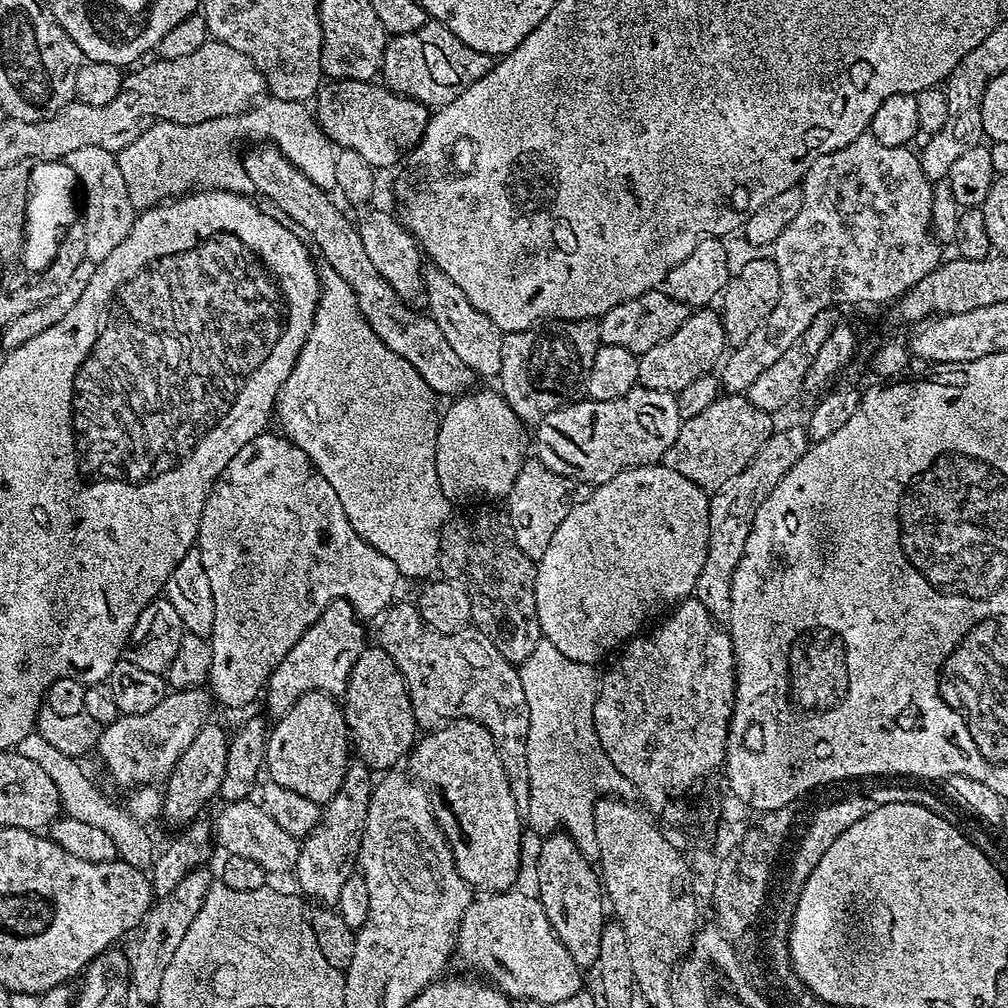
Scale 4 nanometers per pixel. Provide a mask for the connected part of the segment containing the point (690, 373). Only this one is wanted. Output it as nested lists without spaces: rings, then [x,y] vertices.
[[[711,307],[689,311],[686,322],[682,322],[666,342],[658,342],[658,346],[638,357],[639,387],[677,394],[694,379],[711,373],[725,359],[727,344],[719,311]]]

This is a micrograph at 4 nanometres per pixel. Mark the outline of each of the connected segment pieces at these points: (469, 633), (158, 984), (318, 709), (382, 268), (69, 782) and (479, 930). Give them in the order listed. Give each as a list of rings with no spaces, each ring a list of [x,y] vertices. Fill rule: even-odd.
[[[412,602],[393,603],[380,622],[379,647],[394,658],[394,666],[398,666],[406,682],[417,725],[435,730],[449,720],[473,720],[486,726],[496,743],[496,753],[502,758],[510,790],[517,801],[527,801],[530,770],[526,762],[526,738],[530,734],[530,706],[526,706],[519,667],[511,664],[479,628],[469,626],[454,634],[442,634],[425,622]]]
[[[203,868],[192,871],[178,882],[172,892],[159,897],[154,903],[144,921],[141,924],[137,935],[138,940],[134,950],[129,957],[129,985],[140,995],[144,1004],[152,1005],[159,1001],[162,990],[163,975],[166,974],[166,967],[170,966],[183,935],[190,930],[190,923],[198,916],[202,908],[202,902],[214,883],[214,878],[209,874],[209,869]]]
[[[307,692],[298,698],[298,702],[294,702],[294,706],[290,706],[285,716],[279,717],[271,725],[264,759],[267,779],[323,806],[338,794],[338,786],[342,786],[342,778],[350,763],[348,750],[350,754],[350,733],[348,723],[344,720],[343,707],[324,692]]]
[[[369,207],[367,210],[364,211],[368,211],[369,212],[364,212],[361,214],[360,216],[360,220],[357,219],[355,221],[355,225],[356,225],[356,230],[358,232],[358,234],[361,235],[362,238],[362,245],[363,245],[363,249],[366,250],[367,253],[367,257],[370,258],[371,262],[374,262],[374,267],[376,270],[378,270],[378,274],[382,276],[382,278],[384,278],[386,280],[386,282],[388,282],[390,284],[390,287],[392,290],[394,290],[394,294],[396,294],[398,296],[398,298],[402,301],[404,301],[404,303],[411,305],[411,306],[416,306],[419,305],[421,303],[421,301],[423,301],[425,299],[426,293],[424,290],[424,273],[426,271],[425,265],[420,265],[420,260],[422,261],[422,249],[420,247],[419,244],[417,244],[416,239],[413,238],[411,232],[408,231],[407,228],[404,227],[403,223],[401,223],[401,221],[399,219],[396,220],[394,217],[391,216],[390,213],[388,212],[379,212],[378,209],[376,208],[372,208]]]
[[[35,730],[22,738],[16,750],[32,762],[38,762],[42,770],[53,779],[54,786],[58,789],[61,811],[65,815],[105,831],[114,841],[117,857],[128,865],[140,871],[147,871],[151,867],[156,857],[156,849],[154,850],[147,825],[136,820],[125,807],[118,808],[114,803],[106,801],[103,792],[90,780],[75,757],[55,749]]]
[[[516,891],[473,899],[458,926],[455,955],[513,1001],[533,1000],[553,1006],[581,991],[582,970],[554,934],[539,895]]]

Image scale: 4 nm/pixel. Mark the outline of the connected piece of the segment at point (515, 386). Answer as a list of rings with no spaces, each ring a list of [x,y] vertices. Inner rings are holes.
[[[595,319],[553,320],[541,328],[509,332],[502,342],[498,391],[521,422],[544,420],[546,414],[585,395],[590,366],[594,366],[594,354],[600,345],[600,326]]]

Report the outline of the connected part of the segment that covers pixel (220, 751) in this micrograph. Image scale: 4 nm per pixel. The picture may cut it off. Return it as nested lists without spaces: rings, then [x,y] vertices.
[[[212,722],[205,723],[202,730],[198,730],[198,738],[190,742],[186,754],[178,758],[174,770],[168,775],[162,788],[164,801],[163,819],[173,820],[176,826],[187,826],[201,815],[200,812],[213,799],[217,799],[222,786],[222,774],[226,774],[226,752],[230,736]]]

